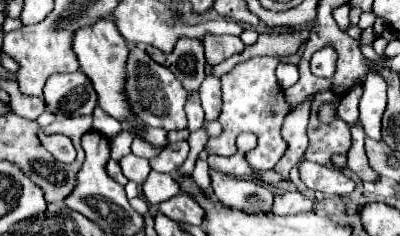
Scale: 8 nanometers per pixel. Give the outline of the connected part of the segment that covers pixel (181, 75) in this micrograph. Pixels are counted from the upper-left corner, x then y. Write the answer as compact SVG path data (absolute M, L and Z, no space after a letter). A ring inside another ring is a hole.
M183 38L179 44L175 44L175 50L167 56L163 52L157 52L157 48L147 46L145 52L161 66L169 68L175 78L187 88L191 96L197 94L203 78L205 78L205 56L203 56L203 44L195 38Z

